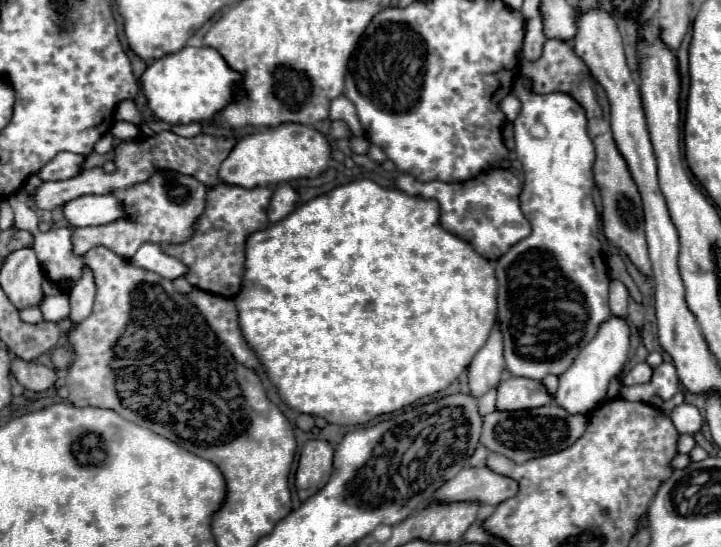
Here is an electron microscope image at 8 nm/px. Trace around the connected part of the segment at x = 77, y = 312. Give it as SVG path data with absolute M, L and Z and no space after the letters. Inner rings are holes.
M84 270L82 278L76 282L76 286L72 288L72 294L70 294L70 322L72 322L72 326L84 322L90 316L92 304L94 304L94 294L96 294L94 278L92 278L90 270Z

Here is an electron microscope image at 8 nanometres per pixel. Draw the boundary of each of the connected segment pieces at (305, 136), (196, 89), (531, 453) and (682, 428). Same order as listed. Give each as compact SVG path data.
M280 124L270 130L260 130L240 138L230 156L222 162L220 178L226 184L238 184L244 188L274 186L296 178L316 178L328 170L332 158L332 146L326 136L304 124Z
M186 46L174 54L168 54L160 60L154 60L152 64L146 66L144 74L140 76L140 84L144 90L144 96L148 100L148 108L162 120L168 124L190 124L190 122L210 122L214 118L216 112L220 112L230 100L236 88L236 84L240 84L242 76L238 72L234 72L224 58L208 46L202 48L194 48L194 46Z
M548 404L532 410L518 410L518 412L492 412L484 418L480 442L488 450L502 454L514 460L516 464L522 464L526 460L560 452L572 446L584 434L586 422L588 422L586 416L570 416L564 408L556 404Z
M686 402L672 410L670 420L680 434L694 434L702 426L702 416L700 416L698 408L692 404L686 404Z

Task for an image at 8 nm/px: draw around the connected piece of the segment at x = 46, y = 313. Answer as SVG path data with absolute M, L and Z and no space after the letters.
M56 294L56 296L46 296L40 304L42 316L48 322L60 322L66 318L66 296L64 294Z

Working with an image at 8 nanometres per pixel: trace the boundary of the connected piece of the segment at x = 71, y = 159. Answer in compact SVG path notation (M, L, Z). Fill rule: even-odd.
M60 152L60 154L54 156L52 162L48 162L38 172L38 176L42 180L68 180L68 178L72 178L72 176L78 174L82 162L84 162L82 156L76 156L72 152Z

